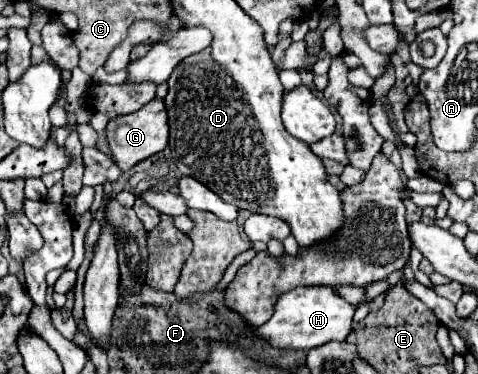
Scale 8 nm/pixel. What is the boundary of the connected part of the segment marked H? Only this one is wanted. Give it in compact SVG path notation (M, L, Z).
M299 286L279 298L271 320L259 326L255 334L263 336L275 348L309 350L331 340L345 340L353 330L353 314L355 304L341 298L331 286Z

